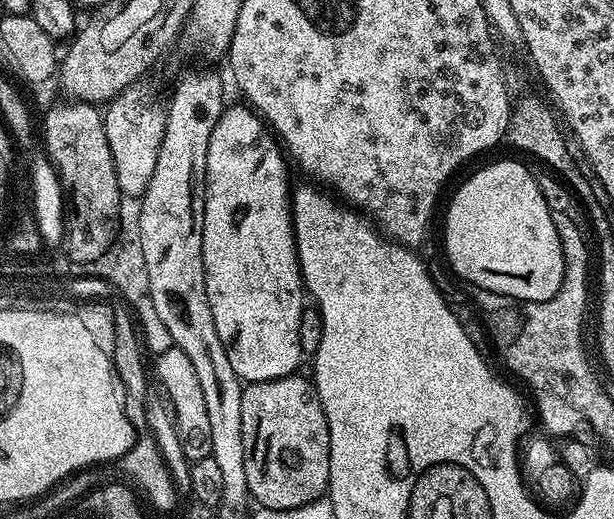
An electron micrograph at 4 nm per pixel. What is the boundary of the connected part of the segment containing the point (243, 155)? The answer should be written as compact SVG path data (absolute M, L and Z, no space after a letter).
M224 107L209 137L209 158L205 170L203 265L209 310L213 310L217 338L221 338L221 346L225 346L225 354L229 354L229 362L240 380L256 384L292 375L298 369L295 367L299 360L304 359L298 342L298 327L305 309L305 289L291 221L293 188L287 185L288 161L284 149L265 127L264 121L250 107L242 107Z

